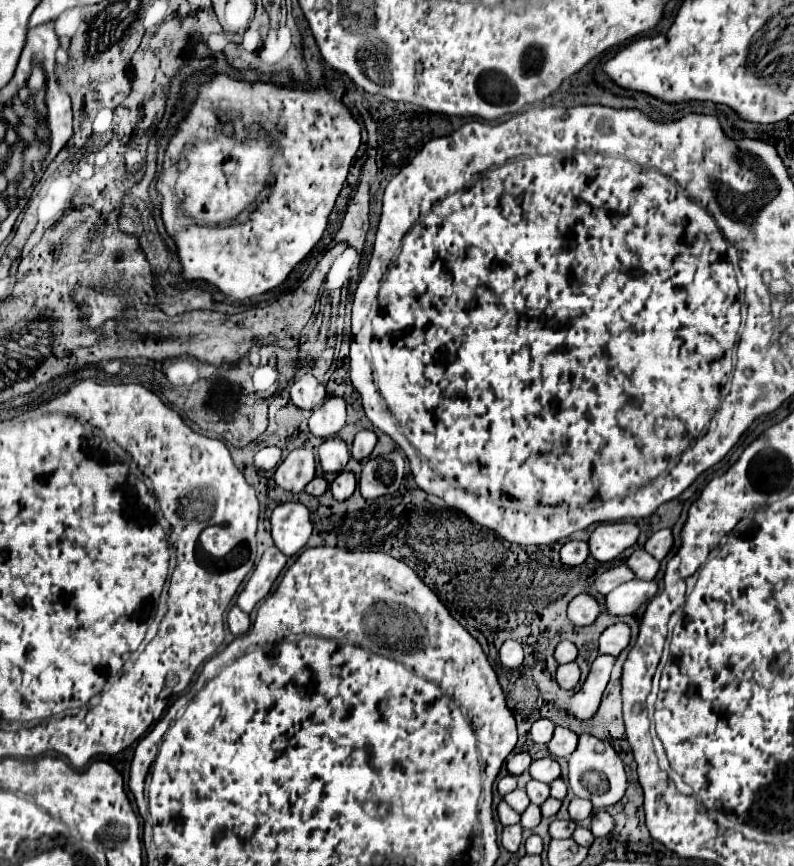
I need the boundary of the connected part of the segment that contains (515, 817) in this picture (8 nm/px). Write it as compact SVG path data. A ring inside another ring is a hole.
M501 800L499 802L499 806L497 806L497 816L499 816L499 822L503 824L503 826L507 826L507 824L517 824L519 822L519 814L515 814L507 804L505 804L505 800Z

